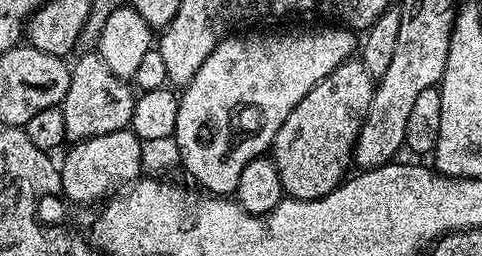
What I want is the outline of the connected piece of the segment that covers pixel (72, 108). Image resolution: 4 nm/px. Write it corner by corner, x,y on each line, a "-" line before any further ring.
83,53
71,67
69,93
65,93
61,104
65,113
65,133
68,140
79,143
89,137
101,137
105,133
128,130
136,98
132,84
115,76
113,69
102,56
98,53

